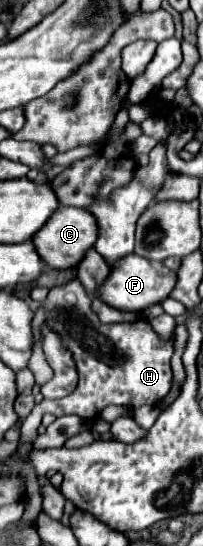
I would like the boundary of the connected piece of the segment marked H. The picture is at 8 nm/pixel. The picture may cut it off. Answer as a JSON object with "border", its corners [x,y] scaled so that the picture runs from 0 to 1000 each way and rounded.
{"border":[[[384,511],[246,529],[236,548],[217,551],[236,603],[286,606],[365,647],[394,698],[345,723],[266,734],[217,731],[158,749],[108,771],[108,804],[138,811],[187,800],[177,786],[197,782],[217,756],[256,756],[266,764],[384,760],[404,767],[463,767],[522,742],[601,742],[640,749],[778,742],[847,709],[837,658],[857,650],[857,621],[798,621],[719,584],[552,595],[493,592],[443,566],[443,555],[453,551]]]}

